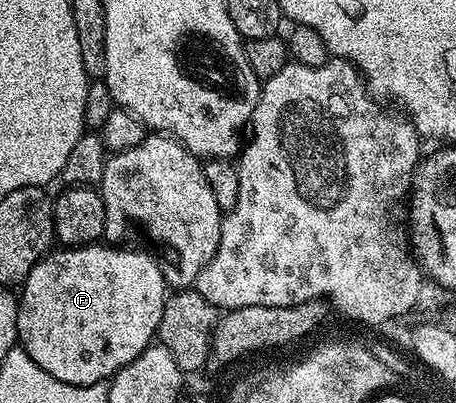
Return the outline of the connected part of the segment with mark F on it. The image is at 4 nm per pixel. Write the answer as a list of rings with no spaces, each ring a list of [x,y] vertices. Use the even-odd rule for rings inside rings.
[[[111,243],[60,247],[41,257],[38,264],[28,272],[18,293],[20,310],[18,311],[16,336],[19,344],[30,355],[30,359],[34,359],[34,363],[38,363],[38,367],[42,367],[42,371],[46,371],[46,375],[71,385],[93,385],[99,381],[107,382],[118,370],[126,367],[126,363],[138,359],[138,355],[142,355],[142,351],[153,344],[160,327],[160,320],[162,319],[162,307],[166,300],[166,286],[164,273],[160,269],[160,261],[151,252],[148,252],[149,254],[143,253],[140,249],[143,248],[117,247]]]

